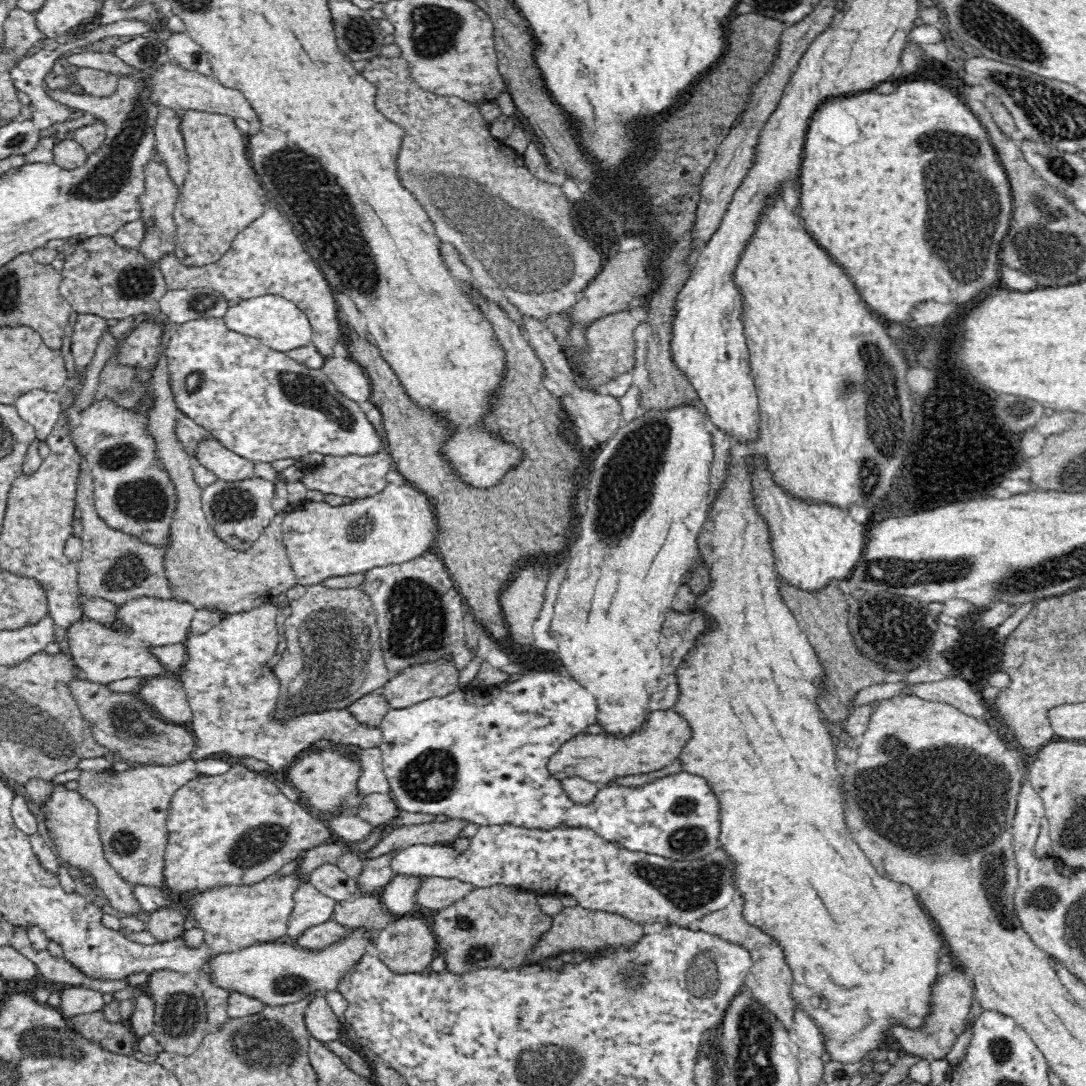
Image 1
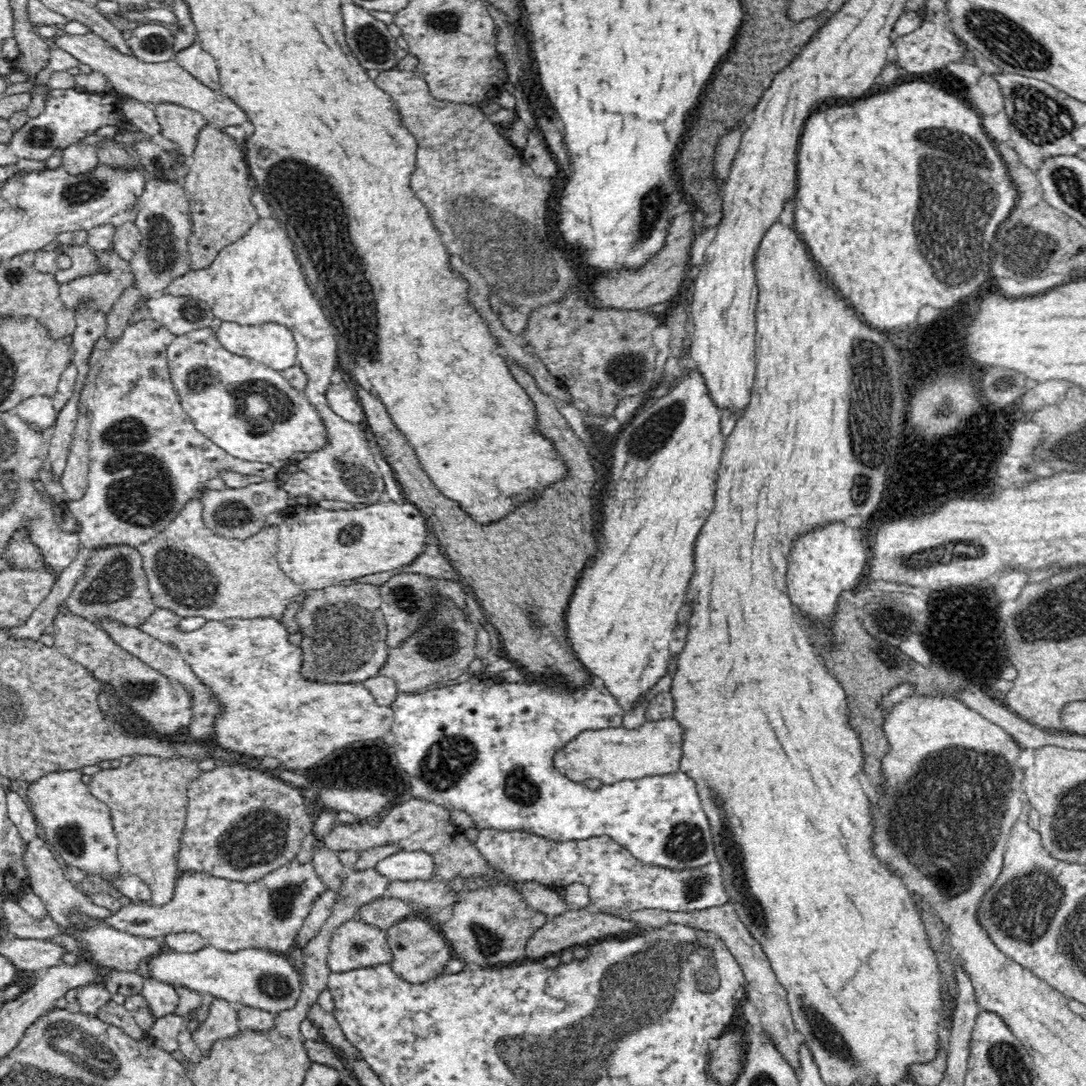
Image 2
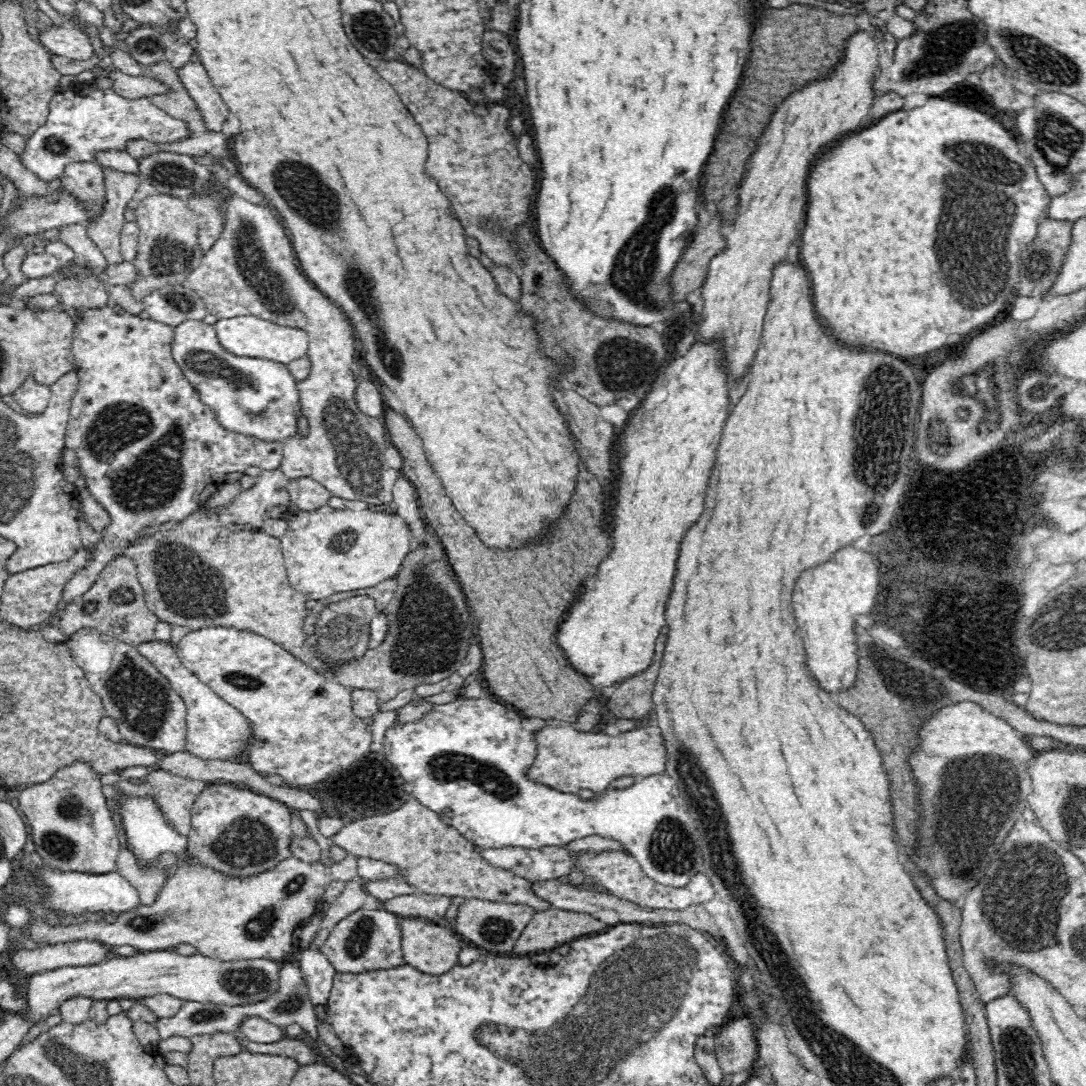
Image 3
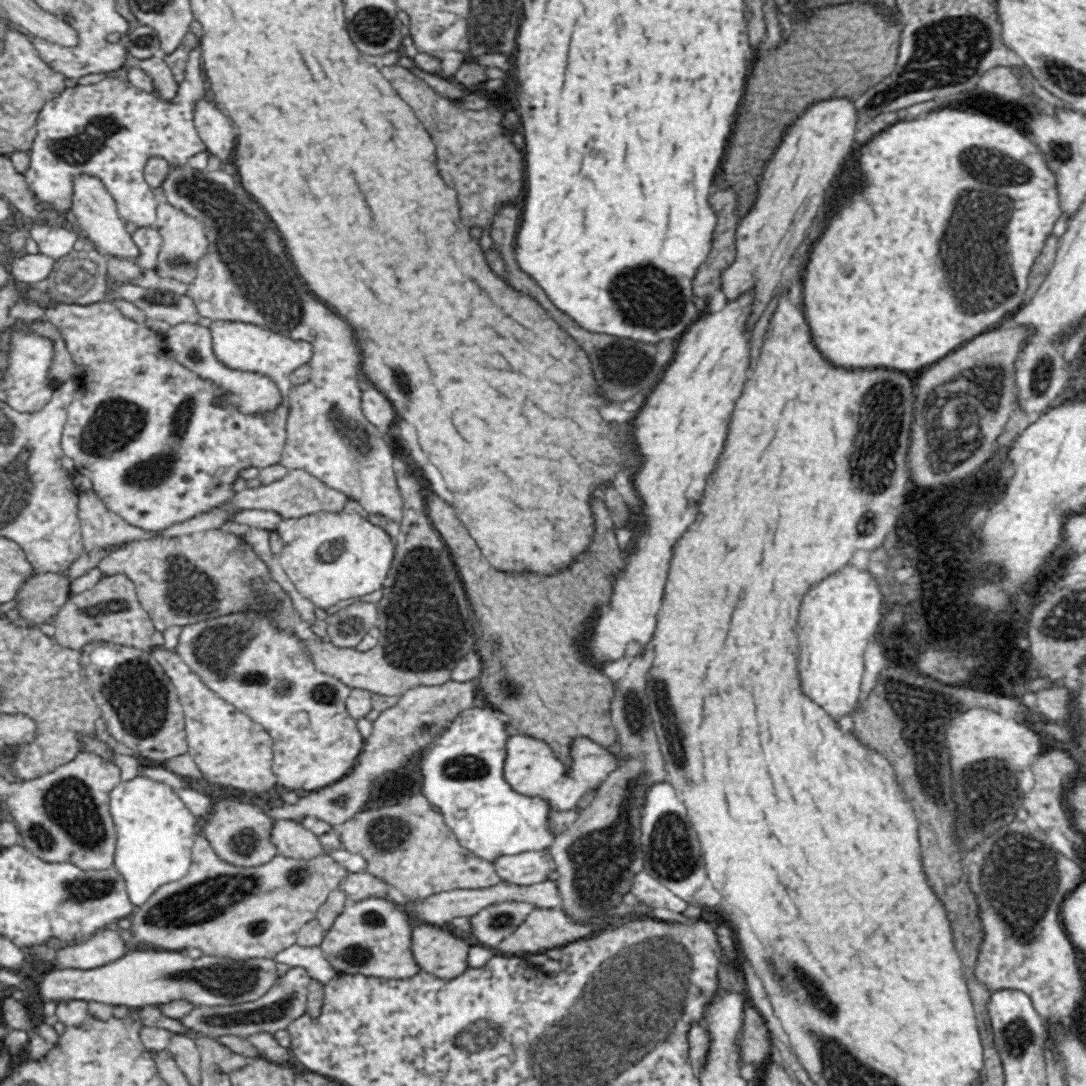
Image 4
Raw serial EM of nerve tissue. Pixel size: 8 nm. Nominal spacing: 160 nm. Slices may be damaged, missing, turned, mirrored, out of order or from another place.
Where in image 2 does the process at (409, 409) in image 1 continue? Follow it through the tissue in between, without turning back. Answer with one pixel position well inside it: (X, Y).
(521, 570)

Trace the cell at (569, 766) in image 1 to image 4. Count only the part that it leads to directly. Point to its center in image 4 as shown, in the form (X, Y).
(531, 767)

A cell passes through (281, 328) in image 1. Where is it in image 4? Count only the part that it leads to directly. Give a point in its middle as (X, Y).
(246, 347)

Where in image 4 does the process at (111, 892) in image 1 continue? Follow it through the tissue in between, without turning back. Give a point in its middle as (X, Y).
(64, 816)

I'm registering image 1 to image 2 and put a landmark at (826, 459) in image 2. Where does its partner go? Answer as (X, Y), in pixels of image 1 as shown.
(833, 465)

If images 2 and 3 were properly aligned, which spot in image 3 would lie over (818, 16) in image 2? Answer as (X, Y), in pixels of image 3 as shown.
(824, 31)

